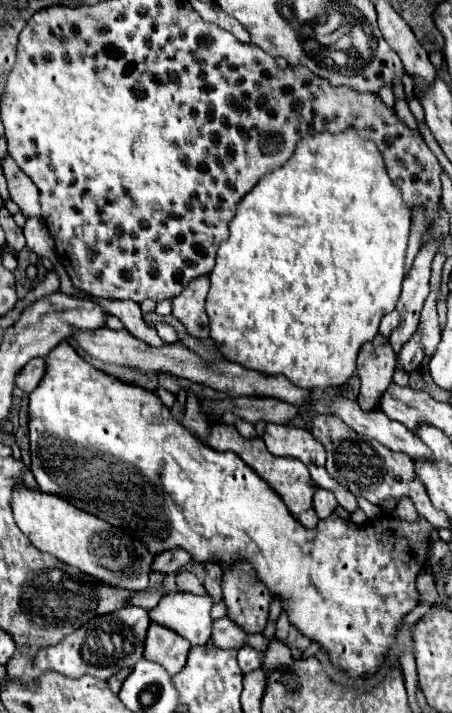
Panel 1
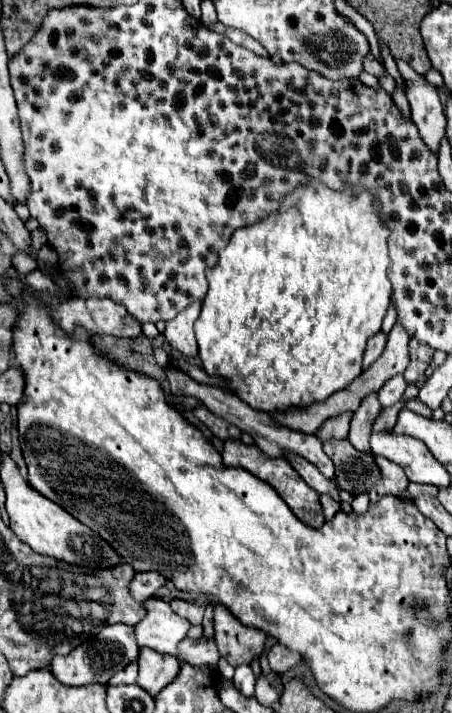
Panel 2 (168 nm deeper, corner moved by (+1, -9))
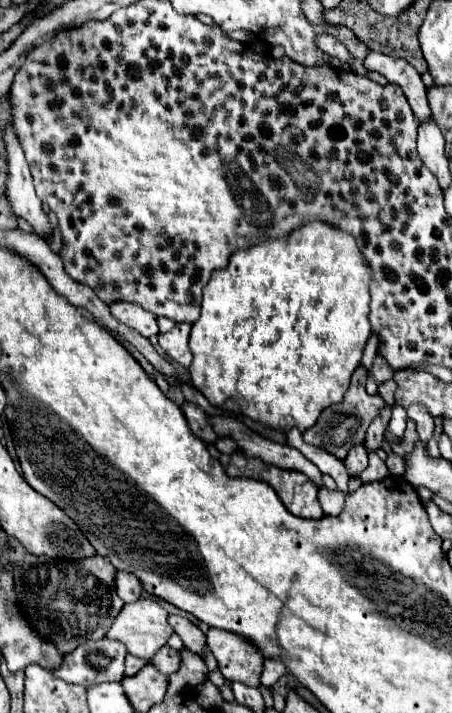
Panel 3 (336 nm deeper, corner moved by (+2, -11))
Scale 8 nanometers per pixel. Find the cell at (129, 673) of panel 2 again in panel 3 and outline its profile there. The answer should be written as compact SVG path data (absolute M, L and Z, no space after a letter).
M128 654L128 656L126 656L126 676L136 674L136 672L142 670L142 666L146 666L146 664L148 664L148 660L144 660L144 658L136 658L136 656Z

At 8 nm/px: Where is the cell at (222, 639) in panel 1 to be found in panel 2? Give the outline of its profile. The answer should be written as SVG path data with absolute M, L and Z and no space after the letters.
M207 636L207 638L199 638L199 640L185 638L179 644L179 656L177 658L181 662L183 660L193 662L193 666L205 666L205 664L217 666L221 654L219 654L219 650L215 646L215 638L213 636Z

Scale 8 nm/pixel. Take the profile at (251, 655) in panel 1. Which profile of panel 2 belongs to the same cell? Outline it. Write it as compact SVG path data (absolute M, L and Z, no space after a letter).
M241 664L235 668L235 678L233 678L235 688L245 694L245 696L253 696L255 692L255 674L251 670L249 664Z

